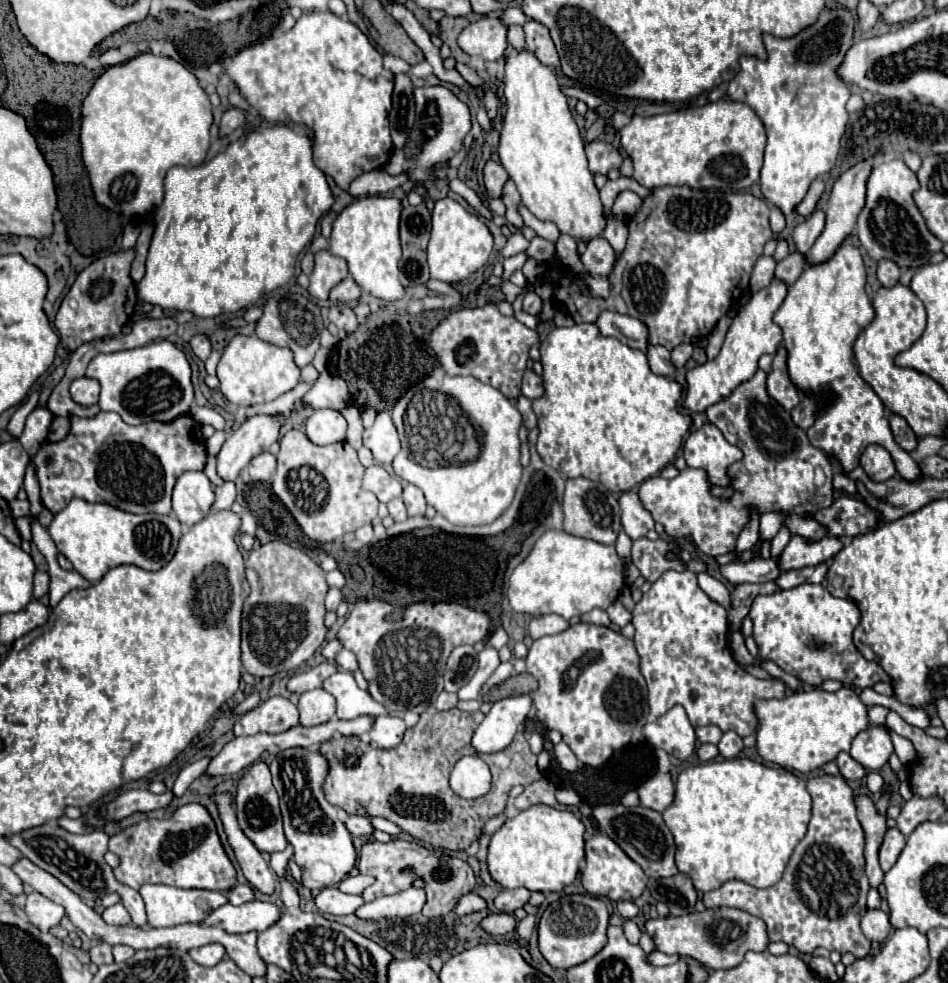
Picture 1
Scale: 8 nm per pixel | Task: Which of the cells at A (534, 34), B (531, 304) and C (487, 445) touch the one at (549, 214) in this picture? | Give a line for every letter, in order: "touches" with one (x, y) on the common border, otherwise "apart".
A: touches (540, 61)
B: apart
C: apart

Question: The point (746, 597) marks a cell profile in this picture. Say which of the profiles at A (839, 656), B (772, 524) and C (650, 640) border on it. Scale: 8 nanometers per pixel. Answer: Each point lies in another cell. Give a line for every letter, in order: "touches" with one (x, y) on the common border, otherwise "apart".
A: touches (755, 597)
B: apart
C: touches (727, 620)

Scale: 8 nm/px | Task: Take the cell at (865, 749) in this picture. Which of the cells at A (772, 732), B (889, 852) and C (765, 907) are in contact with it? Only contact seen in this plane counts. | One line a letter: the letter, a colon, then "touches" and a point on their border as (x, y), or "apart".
A: touches (856, 736)
B: apart
C: apart

